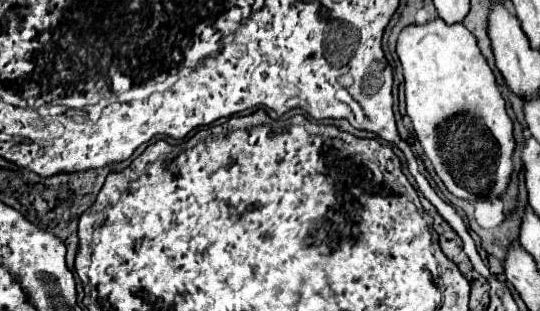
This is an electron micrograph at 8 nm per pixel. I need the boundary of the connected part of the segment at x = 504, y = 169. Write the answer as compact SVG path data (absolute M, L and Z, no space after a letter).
M433 19L403 27L397 37L395 51L405 77L407 115L411 117L415 135L443 185L459 199L499 197L505 191L513 171L513 123L505 111L505 99L497 91L495 75L477 47L475 35L465 29L463 23L449 25L441 19Z

